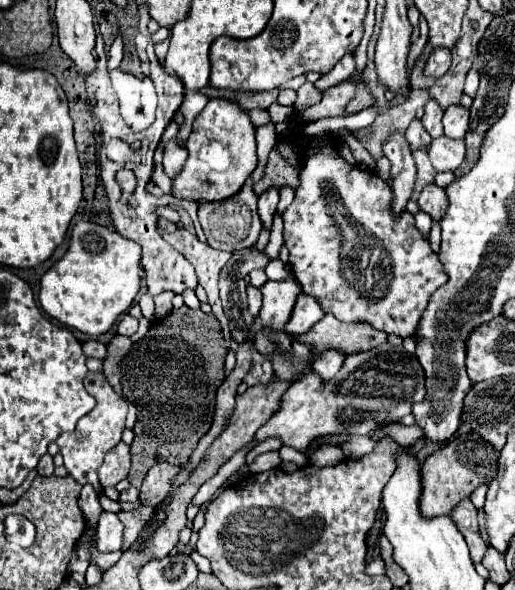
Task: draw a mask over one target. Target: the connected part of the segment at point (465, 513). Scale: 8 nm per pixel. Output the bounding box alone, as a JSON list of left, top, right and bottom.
[449,499,489,563]

